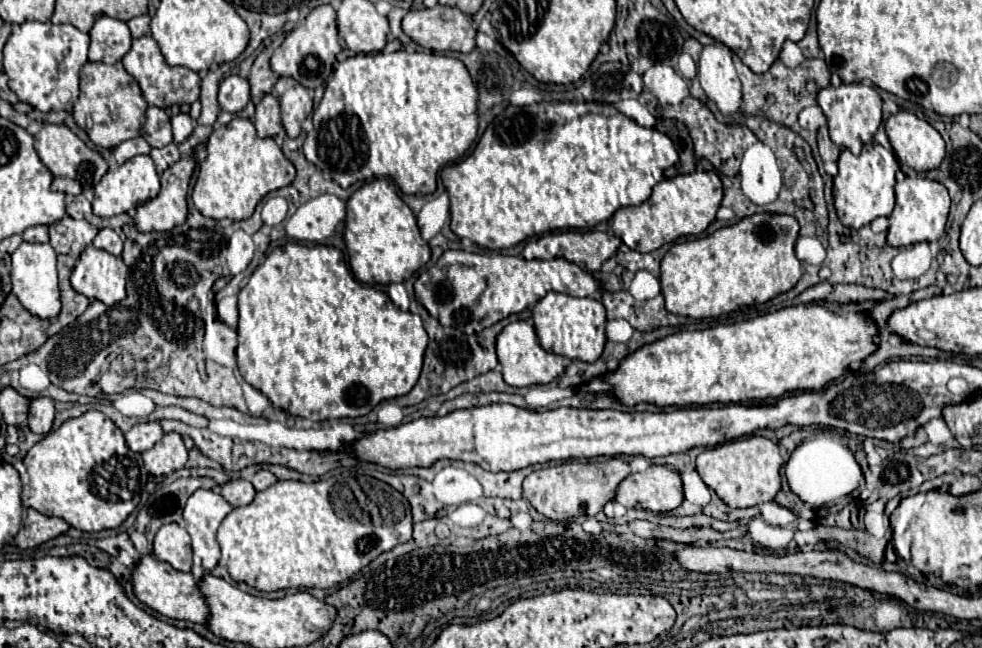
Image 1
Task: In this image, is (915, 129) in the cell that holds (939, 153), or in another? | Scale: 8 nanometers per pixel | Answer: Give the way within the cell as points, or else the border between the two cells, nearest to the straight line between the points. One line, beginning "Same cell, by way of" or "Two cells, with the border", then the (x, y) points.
Same cell, by way of (926, 142)

